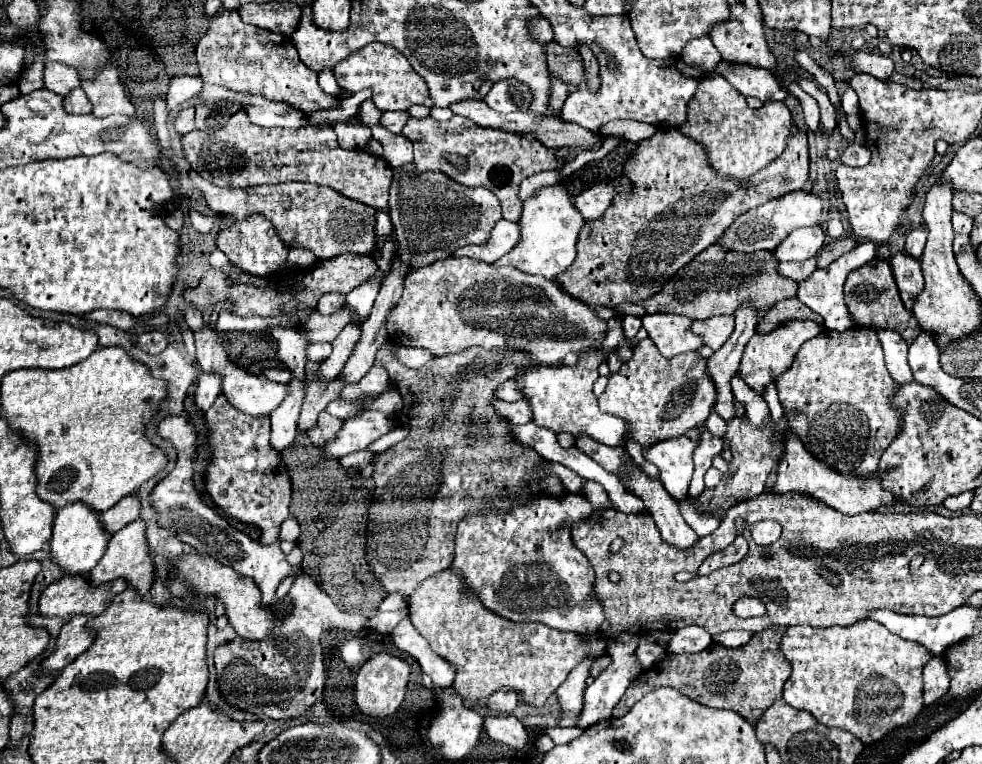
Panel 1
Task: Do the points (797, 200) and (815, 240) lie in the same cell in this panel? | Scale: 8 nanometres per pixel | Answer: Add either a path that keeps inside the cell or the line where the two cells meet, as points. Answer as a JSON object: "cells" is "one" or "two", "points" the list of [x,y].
{"cells":"two","points":[[774,250],[776,247],[778,247],[778,245],[781,245],[796,229],[815,226],[824,227]]}

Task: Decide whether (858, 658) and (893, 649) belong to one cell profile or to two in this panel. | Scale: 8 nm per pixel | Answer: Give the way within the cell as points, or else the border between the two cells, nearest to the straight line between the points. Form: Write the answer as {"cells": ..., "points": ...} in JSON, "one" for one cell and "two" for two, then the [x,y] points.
{"cells":"one","points":[[875,652]]}

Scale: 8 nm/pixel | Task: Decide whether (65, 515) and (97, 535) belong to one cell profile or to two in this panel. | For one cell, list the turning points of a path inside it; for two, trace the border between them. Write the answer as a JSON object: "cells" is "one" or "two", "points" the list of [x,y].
{"cells":"one","points":[[78,525]]}

